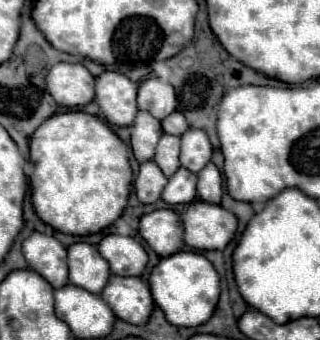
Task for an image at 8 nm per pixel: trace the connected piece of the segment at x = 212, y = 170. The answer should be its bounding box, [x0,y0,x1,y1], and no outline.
[198,162,222,204]

